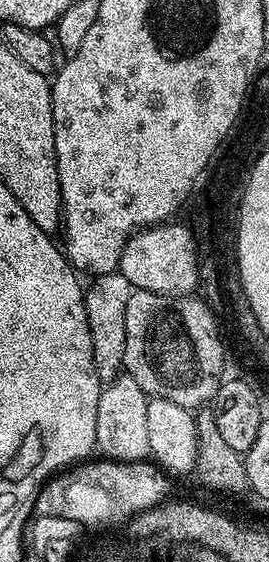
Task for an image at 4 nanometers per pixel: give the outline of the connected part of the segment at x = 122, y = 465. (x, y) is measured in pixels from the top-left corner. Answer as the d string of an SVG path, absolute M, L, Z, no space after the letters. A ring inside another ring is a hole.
M99 459L79 463L74 470L78 472L55 475L53 479L43 484L38 491L38 497L34 499L33 515L72 519L87 529L110 528L113 524L125 525L135 516L157 507L167 499L166 491L170 488L169 482L166 481L168 476L157 463L149 459L138 461Z

